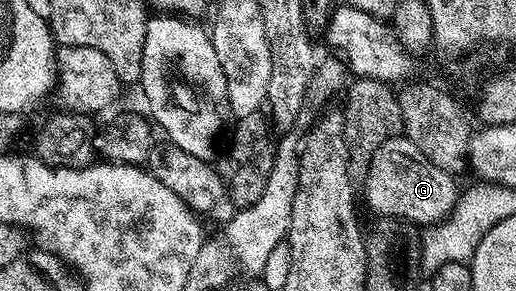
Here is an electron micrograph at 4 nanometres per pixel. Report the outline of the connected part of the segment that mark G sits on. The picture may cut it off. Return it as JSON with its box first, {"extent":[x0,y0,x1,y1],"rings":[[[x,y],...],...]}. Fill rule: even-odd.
{"extent":[364,136,457,228],"rings":[[[393,136],[379,143],[368,162],[368,175],[364,178],[364,198],[373,210],[373,215],[385,218],[405,218],[421,228],[448,217],[456,207],[457,180],[451,173],[435,167],[427,159],[415,153],[407,154],[409,141],[404,136]]]}

